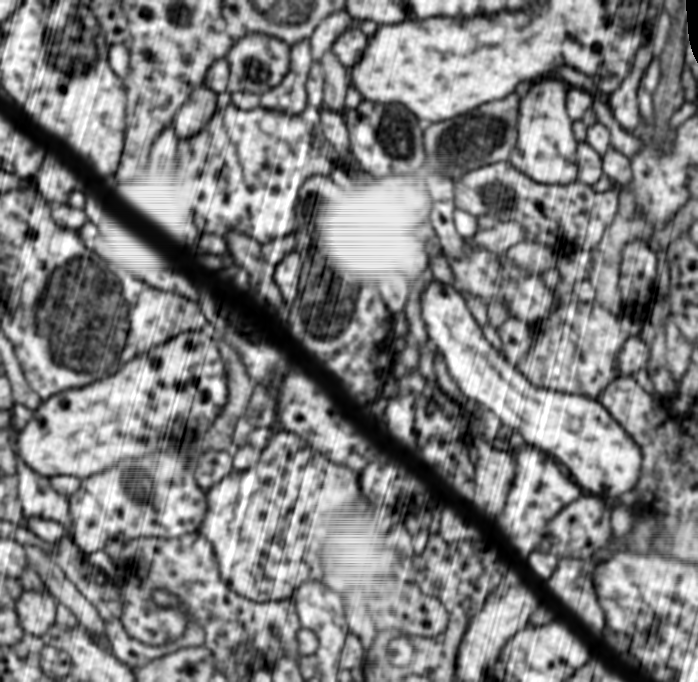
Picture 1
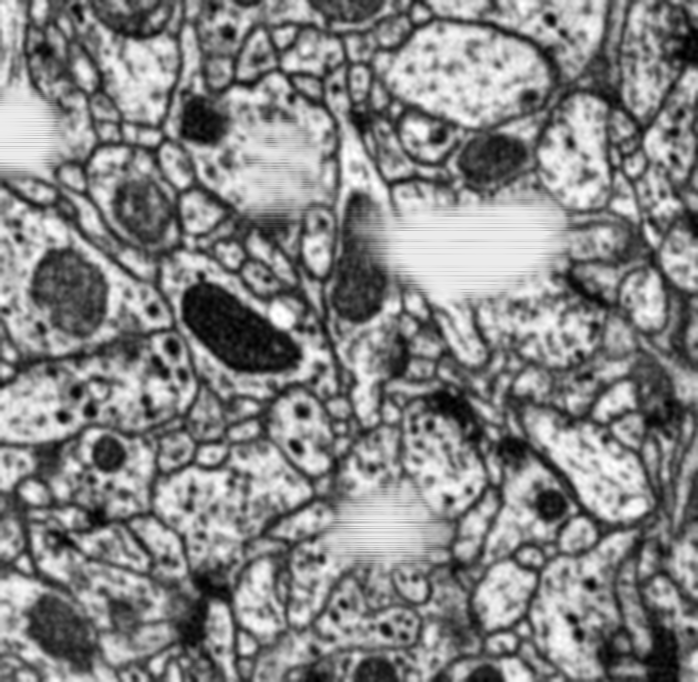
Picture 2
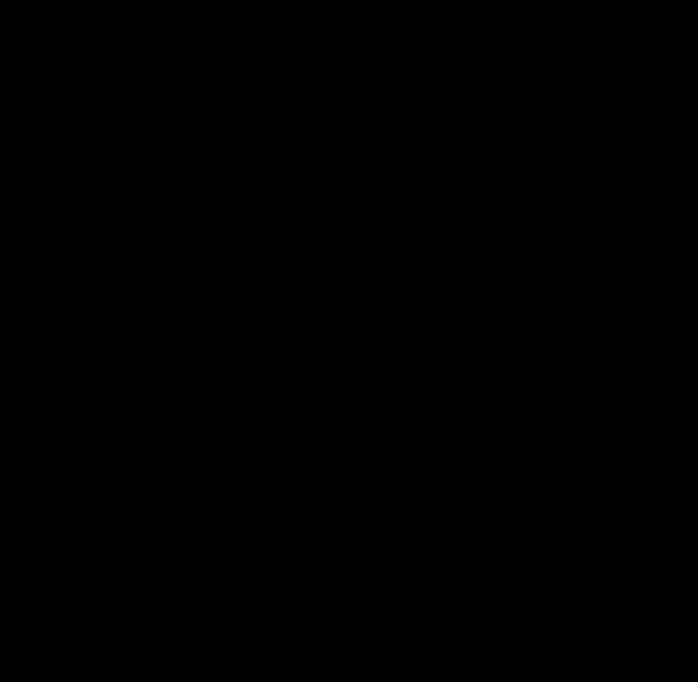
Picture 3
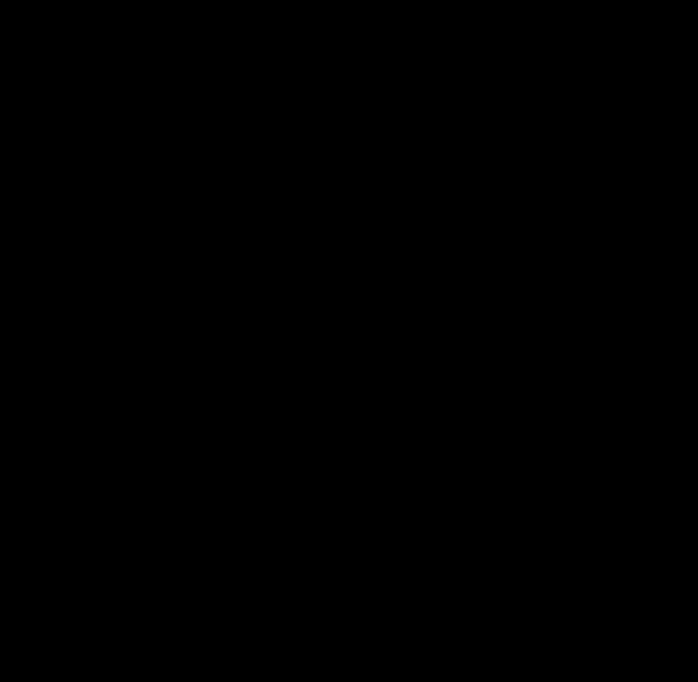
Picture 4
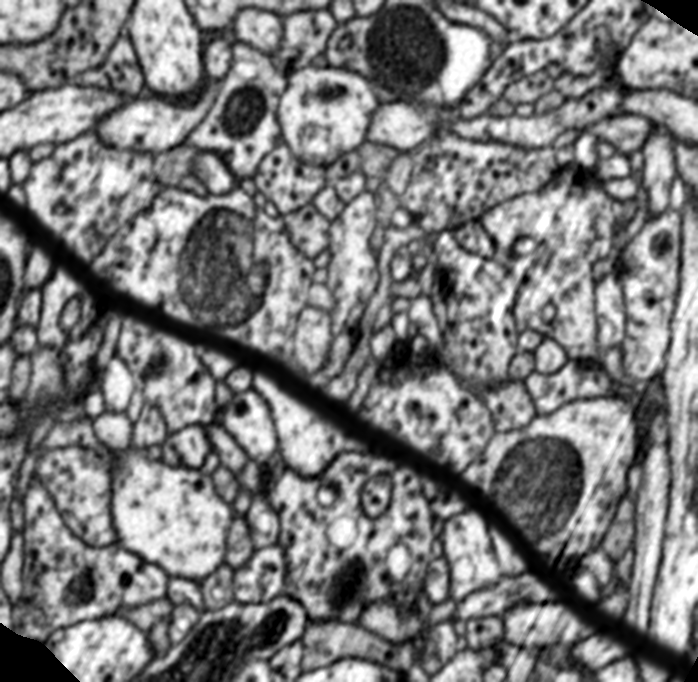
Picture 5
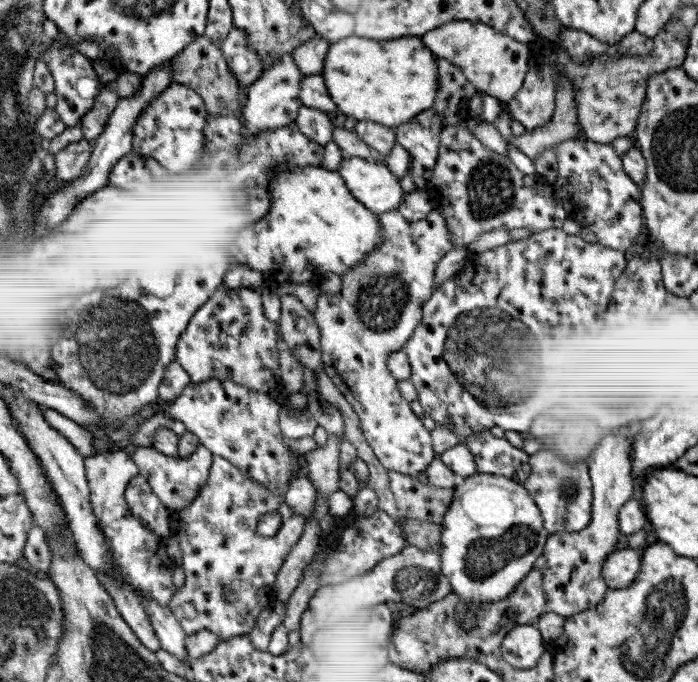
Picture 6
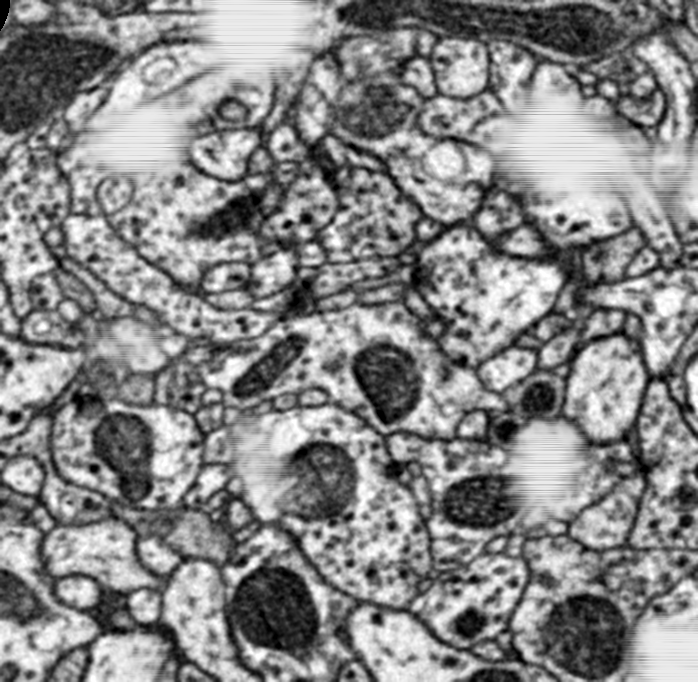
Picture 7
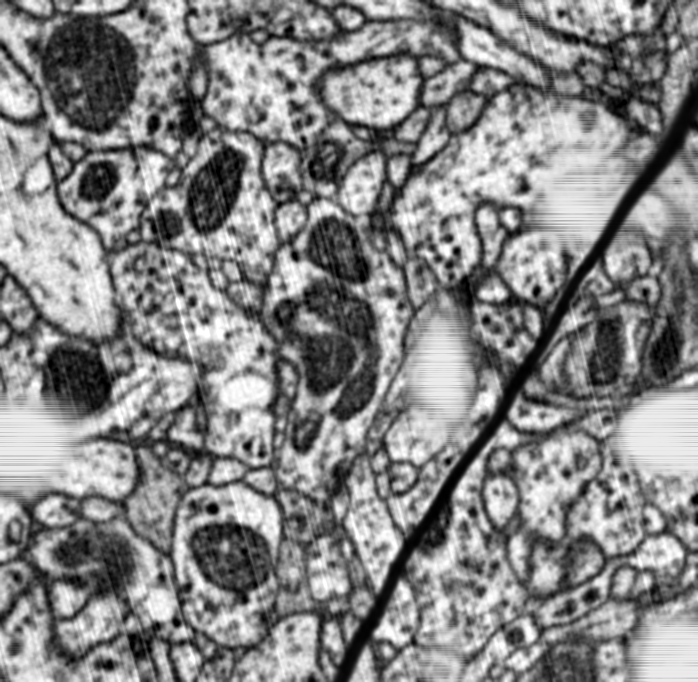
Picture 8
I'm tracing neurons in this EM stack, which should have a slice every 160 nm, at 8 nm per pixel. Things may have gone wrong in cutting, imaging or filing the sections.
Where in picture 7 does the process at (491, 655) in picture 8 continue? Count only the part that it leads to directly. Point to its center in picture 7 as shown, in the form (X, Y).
(80, 108)

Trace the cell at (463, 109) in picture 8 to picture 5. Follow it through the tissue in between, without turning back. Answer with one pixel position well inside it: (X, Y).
(324, 643)

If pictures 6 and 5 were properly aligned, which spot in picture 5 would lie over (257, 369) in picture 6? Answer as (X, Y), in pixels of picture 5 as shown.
(425, 393)

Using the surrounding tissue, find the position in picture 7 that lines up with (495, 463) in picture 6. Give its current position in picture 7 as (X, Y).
(209, 470)

